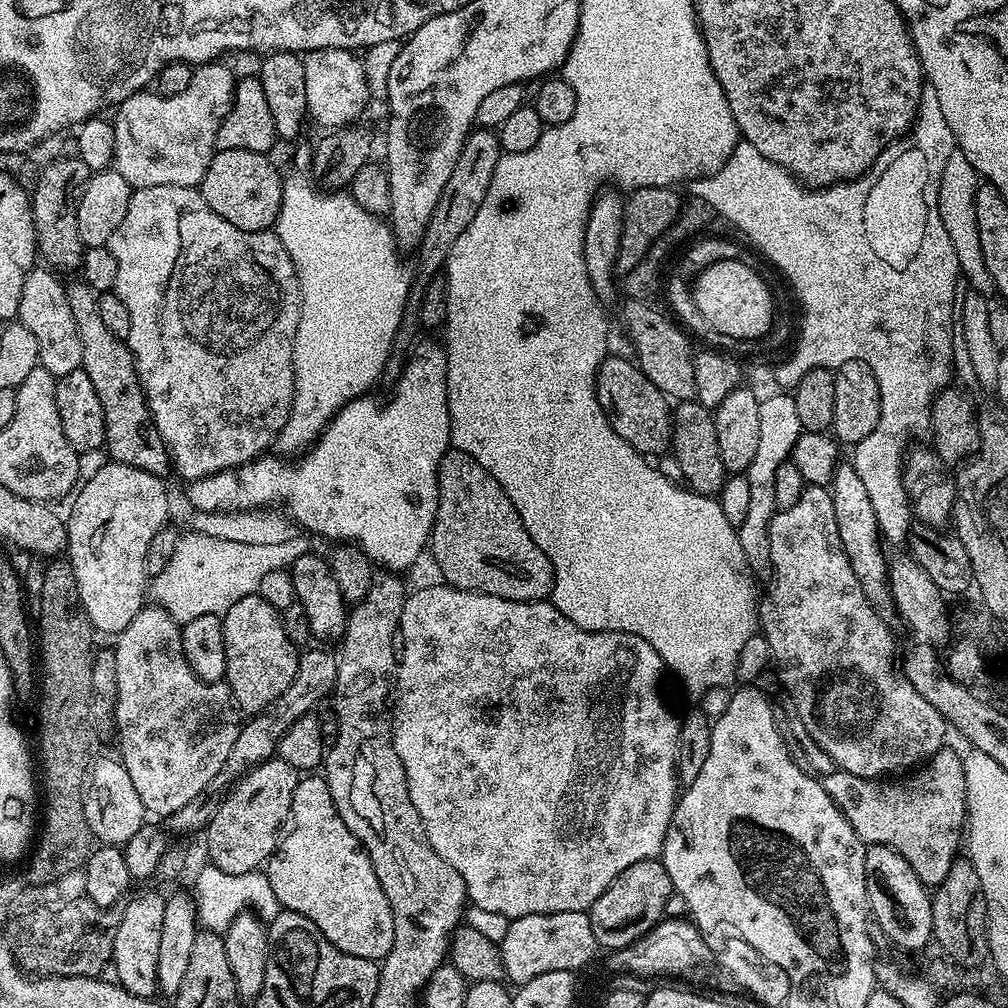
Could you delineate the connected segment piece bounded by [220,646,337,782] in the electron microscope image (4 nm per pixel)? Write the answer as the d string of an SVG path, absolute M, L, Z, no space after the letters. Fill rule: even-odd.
M316 646L320 648L309 647L309 652L301 651L299 653L300 661L298 670L294 674L294 682L281 696L264 709L263 712L253 715L252 720L243 725L234 742L234 750L230 750L230 758L226 758L226 766L222 766L220 771L220 780L226 782L235 782L248 771L249 768L256 767L257 764L273 759L277 755L277 748L281 738L290 730L292 724L298 722L304 715L311 713L319 700L327 701L330 693L336 686L336 662L337 657L327 652L327 647Z

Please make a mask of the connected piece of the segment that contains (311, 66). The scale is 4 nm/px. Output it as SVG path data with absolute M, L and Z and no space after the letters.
M323 48L303 53L306 66L306 102L308 116L321 124L321 129L347 128L361 119L360 115L368 108L368 91L370 85L364 73L363 59L355 51L347 48Z

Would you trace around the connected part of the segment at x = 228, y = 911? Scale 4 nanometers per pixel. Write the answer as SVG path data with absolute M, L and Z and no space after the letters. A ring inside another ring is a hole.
M205 866L196 876L194 903L199 927L217 934L223 933L234 922L234 918L246 911L251 910L264 922L272 921L282 911L267 875L260 870L246 874L226 874L217 868Z

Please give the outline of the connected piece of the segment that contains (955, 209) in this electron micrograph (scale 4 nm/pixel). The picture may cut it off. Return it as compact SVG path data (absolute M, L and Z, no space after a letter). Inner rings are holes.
M959 150L946 158L946 166L942 166L942 178L938 186L938 214L942 214L942 226L946 226L946 234L950 234L950 242L954 242L954 254L958 254L960 271L963 279L969 280L975 291L985 294L993 291L992 279L986 270L986 262L982 258L982 250L978 242L978 226L974 218L974 194L978 187L978 177L974 166L970 166L966 154Z

